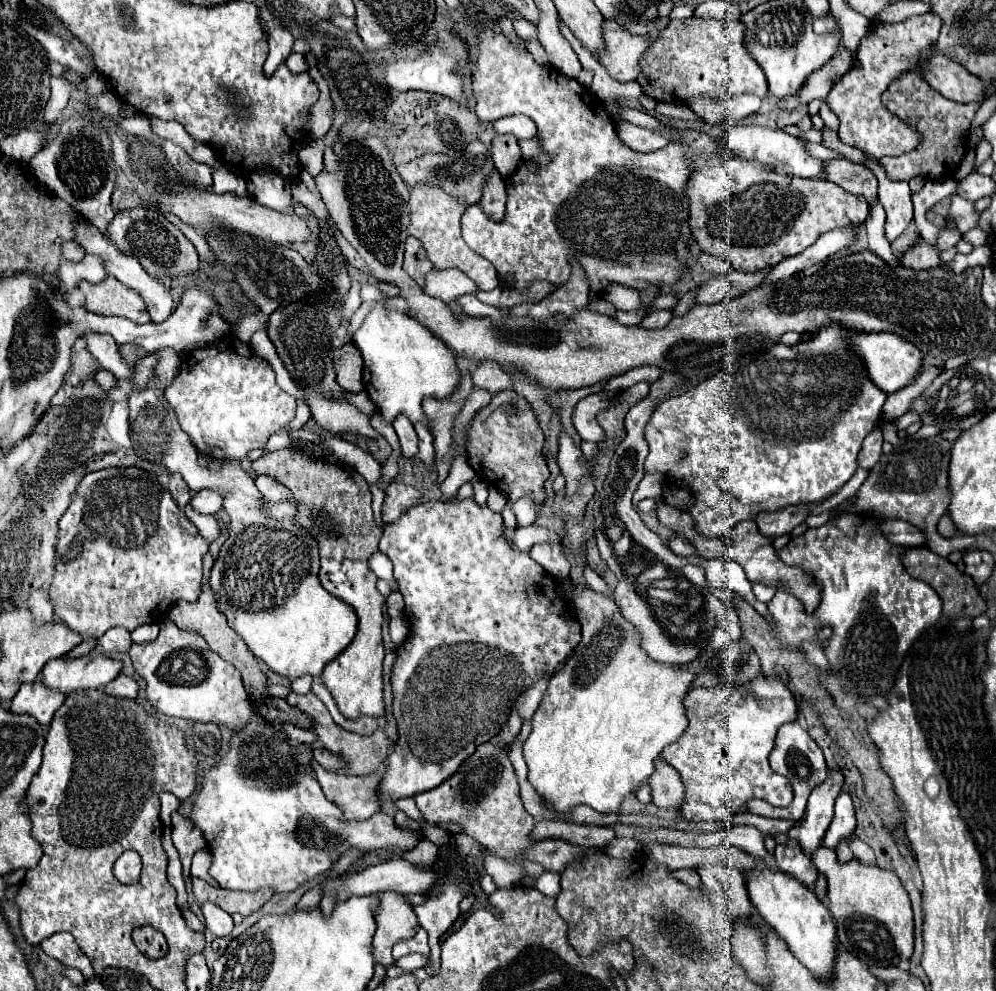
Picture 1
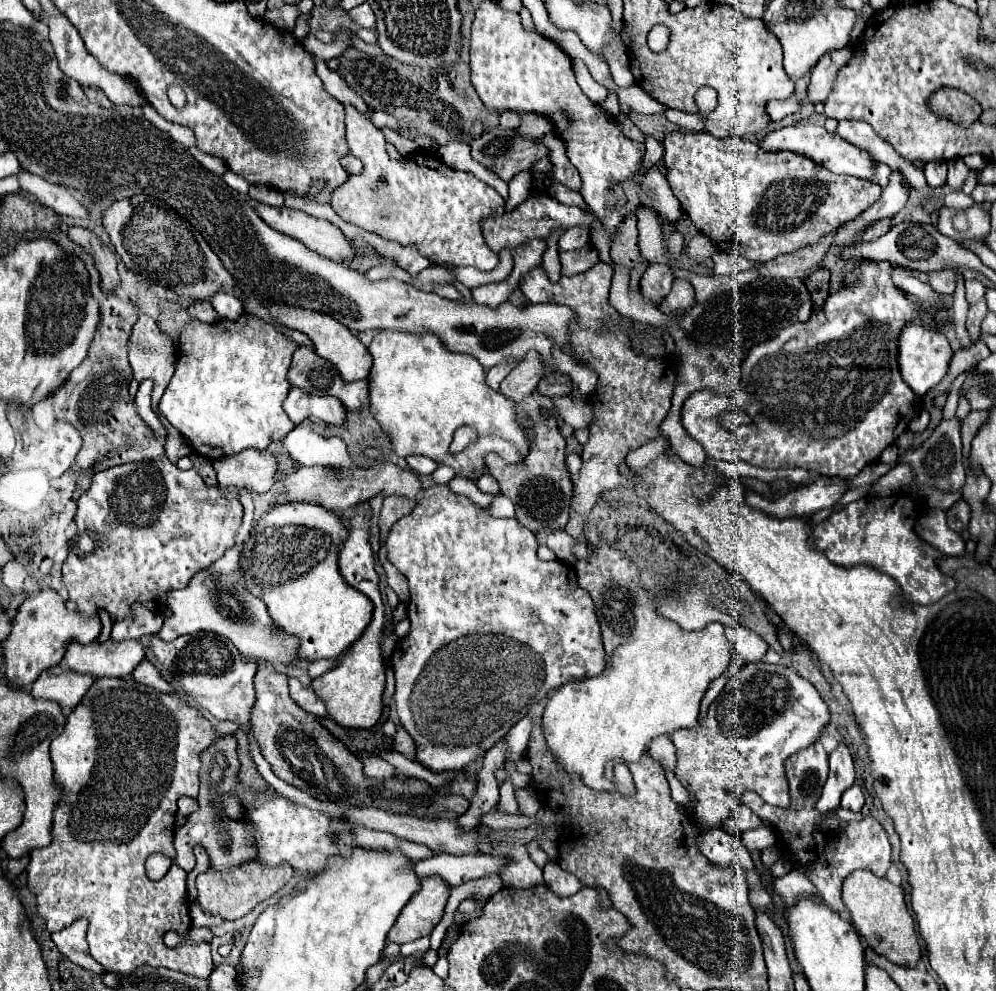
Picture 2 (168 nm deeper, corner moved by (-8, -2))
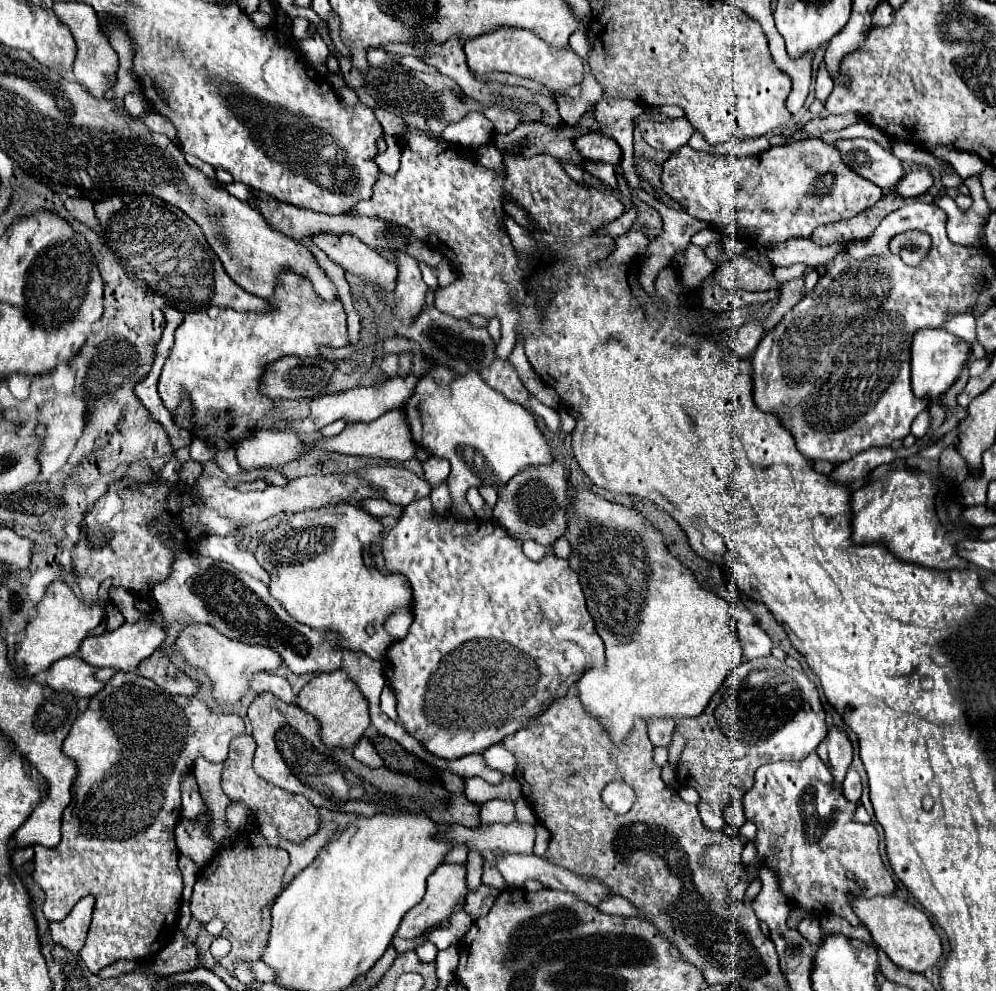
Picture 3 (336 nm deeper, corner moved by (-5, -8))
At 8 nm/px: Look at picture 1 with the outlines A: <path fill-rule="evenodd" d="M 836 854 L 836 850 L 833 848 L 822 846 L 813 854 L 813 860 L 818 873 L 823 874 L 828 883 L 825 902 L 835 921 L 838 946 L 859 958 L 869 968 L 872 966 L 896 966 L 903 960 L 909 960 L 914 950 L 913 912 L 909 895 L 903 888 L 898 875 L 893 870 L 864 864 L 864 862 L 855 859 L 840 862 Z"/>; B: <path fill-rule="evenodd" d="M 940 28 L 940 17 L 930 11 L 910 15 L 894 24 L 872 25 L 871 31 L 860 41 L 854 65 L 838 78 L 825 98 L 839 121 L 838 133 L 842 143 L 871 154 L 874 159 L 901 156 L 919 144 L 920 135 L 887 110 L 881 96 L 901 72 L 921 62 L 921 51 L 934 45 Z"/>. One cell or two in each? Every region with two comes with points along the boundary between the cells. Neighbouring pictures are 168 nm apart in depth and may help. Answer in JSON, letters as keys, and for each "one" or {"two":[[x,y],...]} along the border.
{"A":"one","B":"one"}

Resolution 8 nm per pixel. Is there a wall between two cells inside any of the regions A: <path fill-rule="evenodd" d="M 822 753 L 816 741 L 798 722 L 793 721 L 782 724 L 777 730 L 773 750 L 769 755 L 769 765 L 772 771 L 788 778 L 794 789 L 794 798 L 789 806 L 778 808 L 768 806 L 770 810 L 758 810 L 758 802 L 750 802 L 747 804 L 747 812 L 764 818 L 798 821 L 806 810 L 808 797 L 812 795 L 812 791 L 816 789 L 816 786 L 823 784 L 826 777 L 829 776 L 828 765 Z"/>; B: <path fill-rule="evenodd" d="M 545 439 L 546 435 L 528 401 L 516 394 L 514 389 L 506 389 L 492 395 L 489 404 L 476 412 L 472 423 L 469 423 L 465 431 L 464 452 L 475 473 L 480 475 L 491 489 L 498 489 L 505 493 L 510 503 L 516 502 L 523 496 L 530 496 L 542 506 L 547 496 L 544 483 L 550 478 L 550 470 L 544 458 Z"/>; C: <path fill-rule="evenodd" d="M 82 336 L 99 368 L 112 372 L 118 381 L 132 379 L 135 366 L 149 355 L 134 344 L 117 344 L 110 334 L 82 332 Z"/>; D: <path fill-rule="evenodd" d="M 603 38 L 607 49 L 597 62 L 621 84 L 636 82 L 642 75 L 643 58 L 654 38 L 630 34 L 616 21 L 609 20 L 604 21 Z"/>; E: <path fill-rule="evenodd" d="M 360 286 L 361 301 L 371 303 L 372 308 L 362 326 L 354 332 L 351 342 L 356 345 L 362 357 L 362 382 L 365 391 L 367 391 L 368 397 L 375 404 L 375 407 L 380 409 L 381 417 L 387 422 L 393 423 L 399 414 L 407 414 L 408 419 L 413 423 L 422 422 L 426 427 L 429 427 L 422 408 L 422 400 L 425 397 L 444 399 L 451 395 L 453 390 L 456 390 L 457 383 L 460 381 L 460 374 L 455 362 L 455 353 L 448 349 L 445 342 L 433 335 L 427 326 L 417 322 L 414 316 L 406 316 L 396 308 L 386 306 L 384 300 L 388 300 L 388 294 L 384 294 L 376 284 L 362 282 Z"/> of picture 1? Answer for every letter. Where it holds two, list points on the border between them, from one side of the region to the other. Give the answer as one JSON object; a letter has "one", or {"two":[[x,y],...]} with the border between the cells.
{"A":"one","B":"one","C":{"two":[[119,345],[117,350],[120,357],[133,368]]},"D":"one","E":"one"}

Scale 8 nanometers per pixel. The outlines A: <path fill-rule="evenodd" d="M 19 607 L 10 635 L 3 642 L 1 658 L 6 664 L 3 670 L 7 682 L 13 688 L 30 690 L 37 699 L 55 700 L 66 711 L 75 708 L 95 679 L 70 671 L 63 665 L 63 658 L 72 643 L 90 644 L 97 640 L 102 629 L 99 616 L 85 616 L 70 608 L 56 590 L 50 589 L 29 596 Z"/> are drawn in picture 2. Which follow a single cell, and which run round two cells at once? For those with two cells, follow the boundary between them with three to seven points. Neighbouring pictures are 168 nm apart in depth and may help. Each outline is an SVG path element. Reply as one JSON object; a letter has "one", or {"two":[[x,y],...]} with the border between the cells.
{"A":{"two":[[62,663],[58,662],[48,667],[30,685],[30,689]]}}

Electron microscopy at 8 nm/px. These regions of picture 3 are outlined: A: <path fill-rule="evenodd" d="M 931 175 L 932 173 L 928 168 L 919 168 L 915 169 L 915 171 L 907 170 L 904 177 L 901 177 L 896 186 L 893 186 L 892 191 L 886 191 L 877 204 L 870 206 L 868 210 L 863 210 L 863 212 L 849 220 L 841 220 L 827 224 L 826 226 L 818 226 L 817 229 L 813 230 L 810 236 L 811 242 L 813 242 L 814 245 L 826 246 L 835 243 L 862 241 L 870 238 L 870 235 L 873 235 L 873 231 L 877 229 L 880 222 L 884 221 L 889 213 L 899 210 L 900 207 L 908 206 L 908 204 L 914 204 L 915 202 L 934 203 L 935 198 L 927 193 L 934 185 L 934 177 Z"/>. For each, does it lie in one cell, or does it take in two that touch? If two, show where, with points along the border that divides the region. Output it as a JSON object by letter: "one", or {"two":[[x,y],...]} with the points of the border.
{"A":{"two":[[891,193],[899,194],[903,197],[917,197],[921,193],[926,193]]}}

